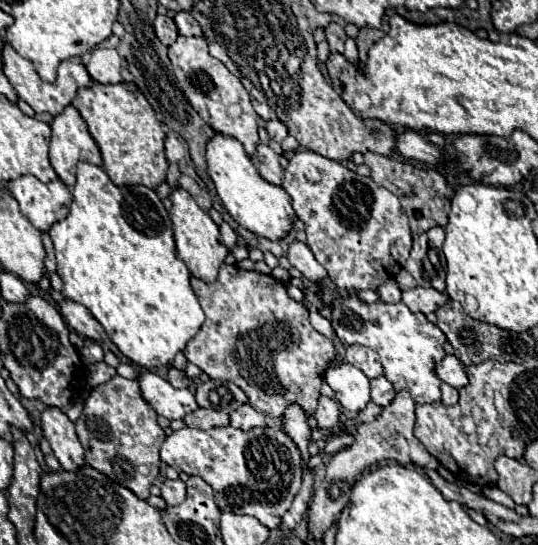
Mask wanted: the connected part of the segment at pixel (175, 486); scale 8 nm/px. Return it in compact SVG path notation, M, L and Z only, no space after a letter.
M165 479L161 485L161 497L165 499L167 505L179 505L185 501L185 483L181 479L171 481Z

